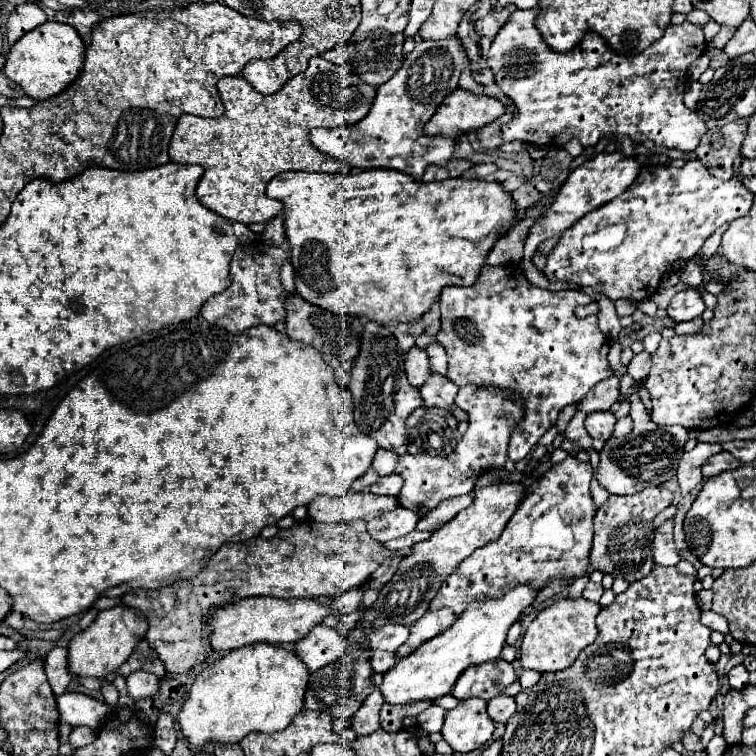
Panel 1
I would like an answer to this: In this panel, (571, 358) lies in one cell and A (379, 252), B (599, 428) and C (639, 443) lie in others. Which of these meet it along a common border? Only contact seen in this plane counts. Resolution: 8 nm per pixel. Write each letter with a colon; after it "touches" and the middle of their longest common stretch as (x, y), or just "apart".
A: touches (457, 285)
B: apart
C: apart

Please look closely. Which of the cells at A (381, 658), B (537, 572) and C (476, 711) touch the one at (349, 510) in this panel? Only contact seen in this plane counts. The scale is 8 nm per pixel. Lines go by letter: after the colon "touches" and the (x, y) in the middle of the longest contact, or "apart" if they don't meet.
A: apart
B: apart
C: apart

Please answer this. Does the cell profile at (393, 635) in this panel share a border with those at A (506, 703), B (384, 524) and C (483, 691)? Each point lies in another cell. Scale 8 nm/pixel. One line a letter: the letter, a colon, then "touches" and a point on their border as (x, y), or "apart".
A: apart
B: apart
C: apart

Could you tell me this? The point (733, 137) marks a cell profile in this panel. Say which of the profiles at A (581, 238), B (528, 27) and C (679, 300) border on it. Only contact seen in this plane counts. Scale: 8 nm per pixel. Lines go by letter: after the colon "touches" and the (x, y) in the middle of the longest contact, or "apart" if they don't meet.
A: touches (711, 173)
B: touches (700, 139)
C: apart

